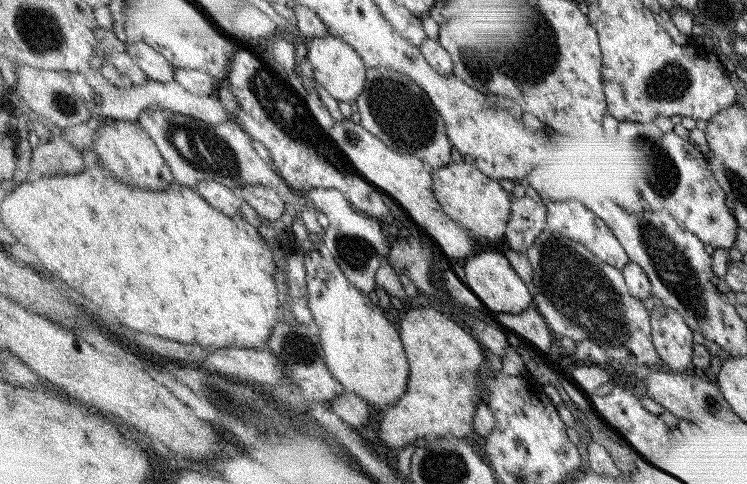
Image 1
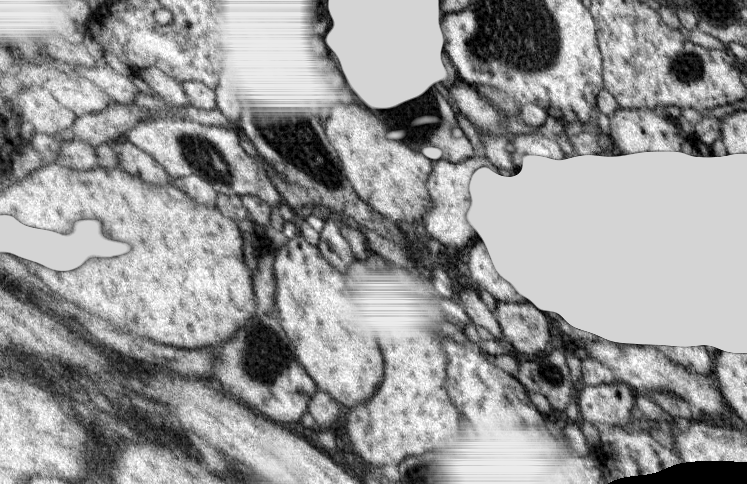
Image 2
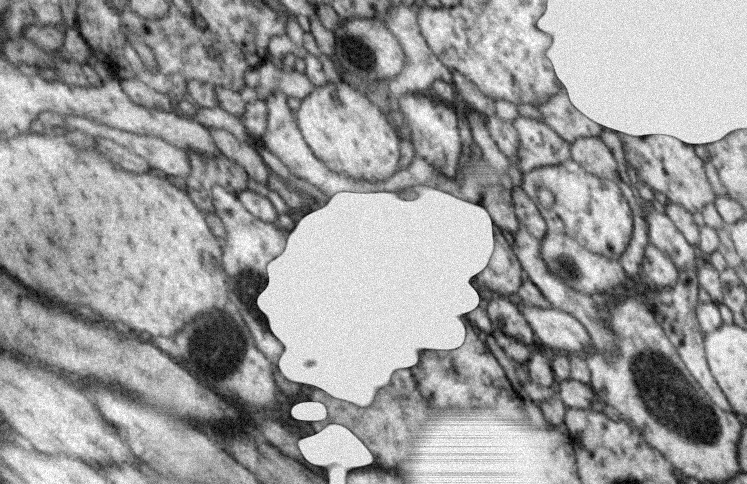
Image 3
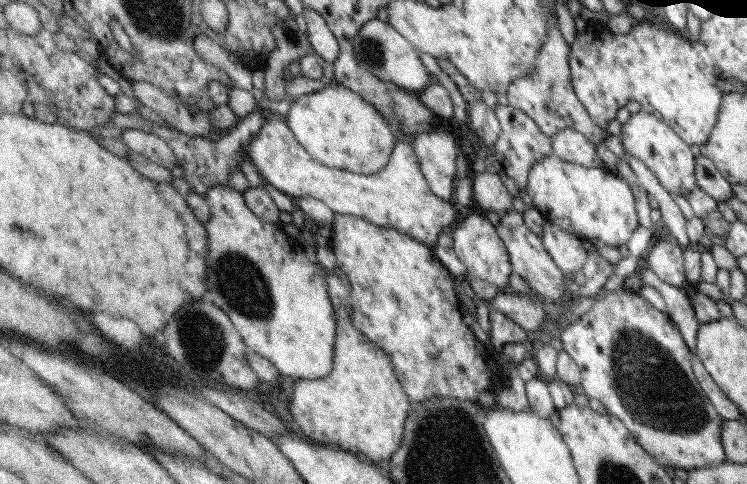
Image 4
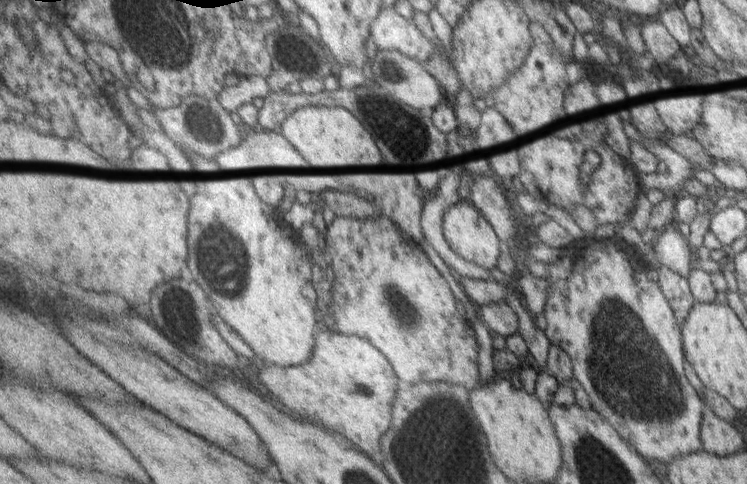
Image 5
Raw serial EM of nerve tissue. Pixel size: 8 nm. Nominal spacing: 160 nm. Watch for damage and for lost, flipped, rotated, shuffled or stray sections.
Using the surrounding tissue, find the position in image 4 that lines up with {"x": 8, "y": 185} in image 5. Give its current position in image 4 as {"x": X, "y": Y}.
{"x": 15, "y": 206}

